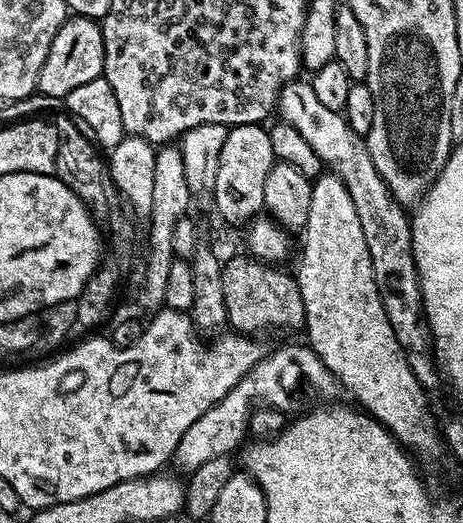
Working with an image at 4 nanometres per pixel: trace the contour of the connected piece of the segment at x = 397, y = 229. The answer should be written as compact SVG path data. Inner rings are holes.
M293 81L280 90L278 115L283 122L294 125L302 138L310 144L310 149L318 153L321 164L331 174L339 175L346 193L354 200L354 209L358 209L358 221L362 225L362 234L366 237L366 249L370 249L370 265L374 269L374 285L378 285L378 297L382 297L382 309L394 325L394 337L402 345L414 369L414 377L425 389L432 389L438 380L438 368L434 358L434 340L428 330L424 317L424 302L420 292L420 278L412 252L412 225L410 215L393 199L390 189L374 169L370 161L368 144L363 134L357 133L341 112L326 109L314 94L311 82Z

